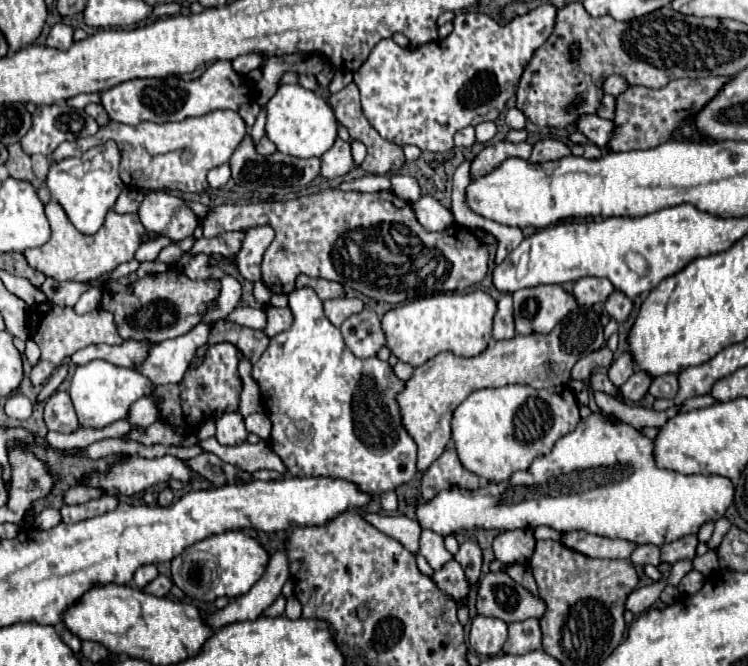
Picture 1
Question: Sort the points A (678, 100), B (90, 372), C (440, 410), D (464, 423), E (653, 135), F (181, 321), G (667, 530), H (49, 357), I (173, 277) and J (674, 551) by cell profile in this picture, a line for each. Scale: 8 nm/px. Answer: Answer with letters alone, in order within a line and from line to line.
A E
B
C
D
F I
G
H
J

